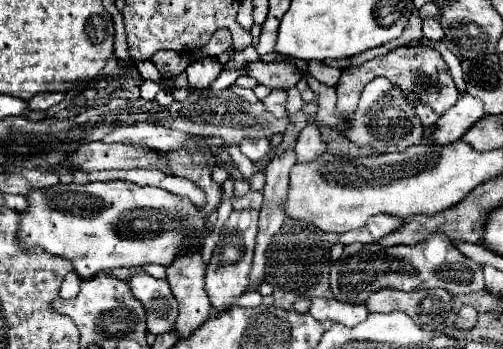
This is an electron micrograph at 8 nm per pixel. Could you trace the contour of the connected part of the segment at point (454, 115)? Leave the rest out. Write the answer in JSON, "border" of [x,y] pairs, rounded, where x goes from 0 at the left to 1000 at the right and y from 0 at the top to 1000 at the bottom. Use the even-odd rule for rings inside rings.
{"border":[[[918,272],[907,301],[871,341],[863,370],[863,410],[891,415],[899,404],[911,404],[962,330],[962,289],[938,272]]]}

